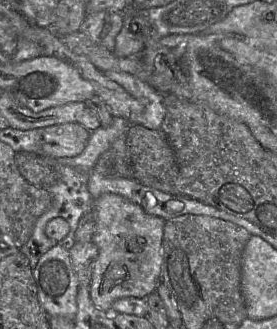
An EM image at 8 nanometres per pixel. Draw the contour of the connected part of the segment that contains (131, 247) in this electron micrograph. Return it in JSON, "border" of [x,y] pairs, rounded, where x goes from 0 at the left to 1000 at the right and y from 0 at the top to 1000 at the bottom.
{"border":[[[375,590],[339,605],[329,647],[343,669],[332,733],[354,757],[321,866],[336,927],[390,951],[408,921],[430,909],[527,909],[563,884],[581,854],[585,736],[599,669],[534,653],[509,626],[419,590]]]}

